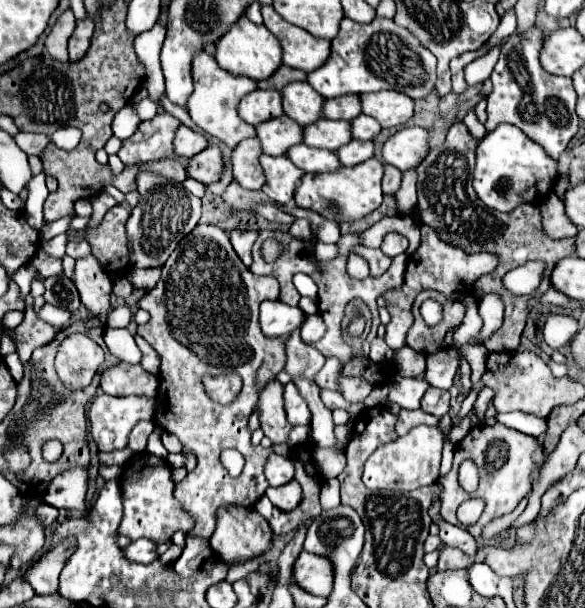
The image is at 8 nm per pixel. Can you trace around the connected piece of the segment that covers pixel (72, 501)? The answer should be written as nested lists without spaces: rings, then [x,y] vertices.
[[[75,468],[75,470],[63,472],[49,484],[43,496],[43,502],[49,502],[55,508],[79,510],[83,514],[87,512],[85,492],[87,492],[87,470]]]

